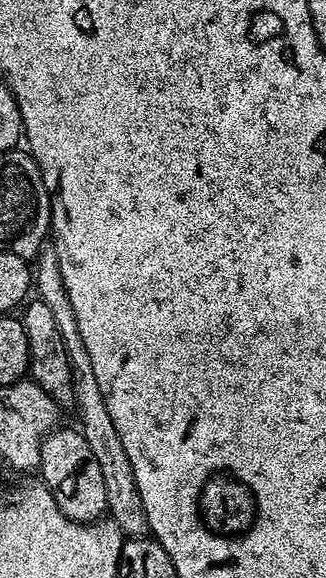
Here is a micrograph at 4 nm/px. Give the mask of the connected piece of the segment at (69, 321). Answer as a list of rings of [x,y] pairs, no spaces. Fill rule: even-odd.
[[[51,249],[41,251],[34,260],[34,291],[53,311],[54,322],[58,324],[58,333],[62,333],[63,344],[66,345],[70,376],[73,377],[74,411],[80,418],[78,430],[82,437],[86,437],[86,445],[90,445],[94,458],[98,460],[102,481],[106,481],[107,514],[125,537],[147,536],[148,518],[146,509],[142,509],[142,497],[138,493],[138,485],[130,469],[130,457],[126,457],[122,437],[118,437],[118,429],[114,429],[114,421],[110,421],[110,413],[106,413],[106,401],[102,397],[102,389],[98,389],[98,376],[94,373],[94,365],[90,362],[90,353],[82,342],[82,333],[74,317],[74,305],[70,305],[70,297],[66,297],[66,285],[62,281],[62,269],[58,267],[58,257]]]

